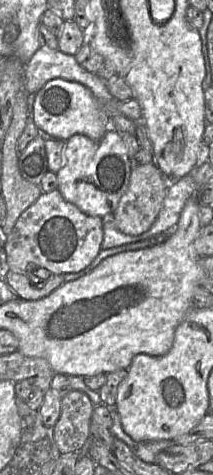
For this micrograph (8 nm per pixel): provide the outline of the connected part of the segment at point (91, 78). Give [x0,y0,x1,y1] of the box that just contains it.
[24,49,115,108]

